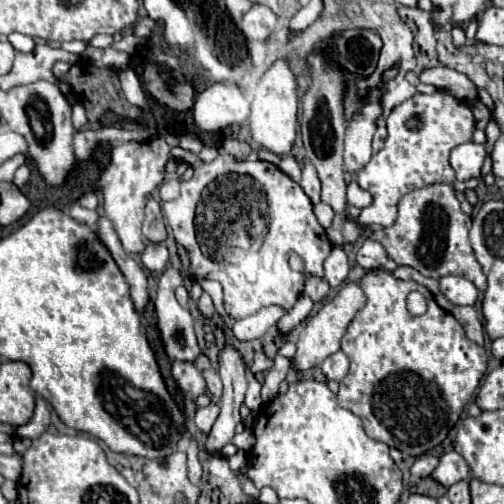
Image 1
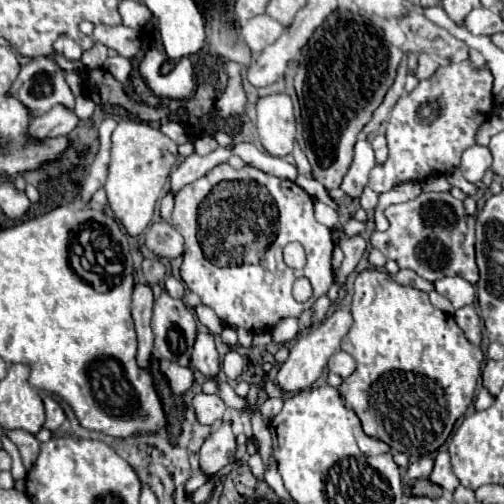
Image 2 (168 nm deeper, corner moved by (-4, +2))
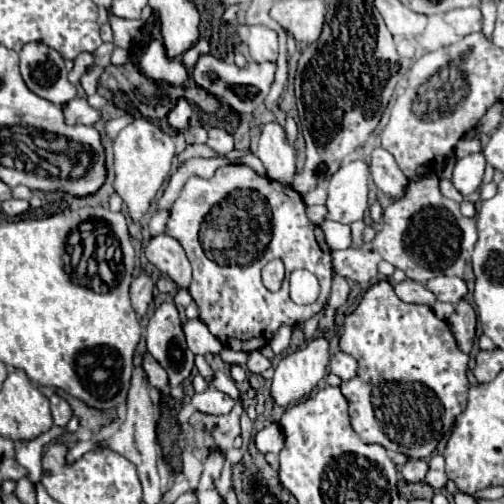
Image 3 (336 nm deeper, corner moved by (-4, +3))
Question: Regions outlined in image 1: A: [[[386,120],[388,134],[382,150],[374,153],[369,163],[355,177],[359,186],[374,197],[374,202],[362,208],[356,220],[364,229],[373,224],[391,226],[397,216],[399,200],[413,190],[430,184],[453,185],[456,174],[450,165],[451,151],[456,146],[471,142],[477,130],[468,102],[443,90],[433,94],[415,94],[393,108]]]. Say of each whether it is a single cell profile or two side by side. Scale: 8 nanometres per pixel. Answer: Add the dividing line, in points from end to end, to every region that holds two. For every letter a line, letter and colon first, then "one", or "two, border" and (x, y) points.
A: one

